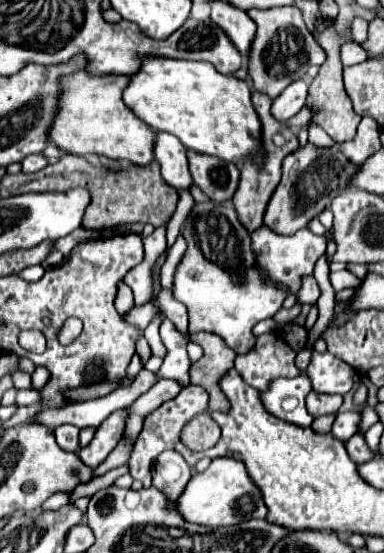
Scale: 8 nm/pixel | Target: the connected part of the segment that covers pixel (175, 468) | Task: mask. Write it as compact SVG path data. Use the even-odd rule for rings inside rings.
M163 452L153 466L153 486L161 490L169 500L175 500L185 490L193 468L177 452Z

